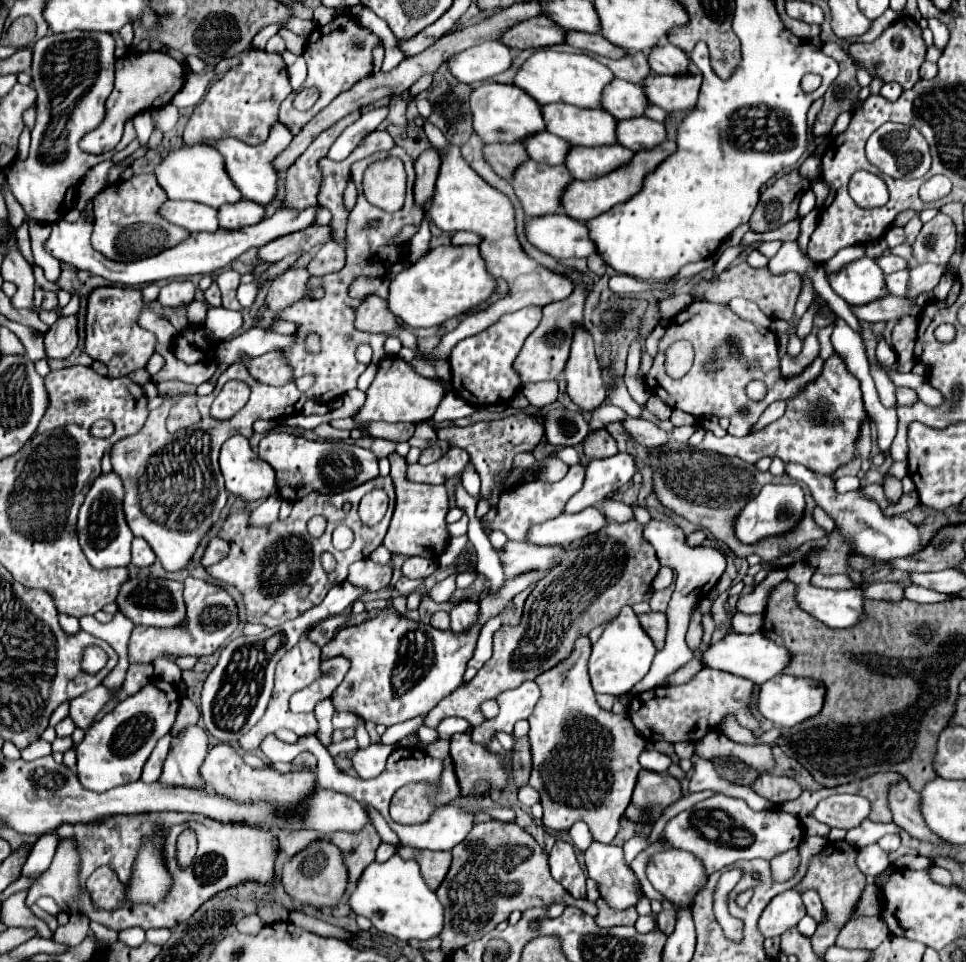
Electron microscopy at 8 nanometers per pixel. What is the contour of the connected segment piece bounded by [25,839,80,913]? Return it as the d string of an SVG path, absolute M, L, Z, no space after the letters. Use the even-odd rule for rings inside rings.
M62 839L56 849L56 855L52 859L52 865L30 887L25 901L26 905L32 907L38 897L50 895L52 899L56 899L56 903L64 911L76 913L78 911L78 905L76 905L78 869L80 869L80 859L78 859L78 851L76 851L76 841Z

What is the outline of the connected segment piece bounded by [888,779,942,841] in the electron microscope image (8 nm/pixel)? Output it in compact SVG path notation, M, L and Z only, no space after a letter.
M906 779L890 785L888 807L892 811L892 821L908 831L912 837L920 841L942 841L926 827L918 809L918 793L908 785Z

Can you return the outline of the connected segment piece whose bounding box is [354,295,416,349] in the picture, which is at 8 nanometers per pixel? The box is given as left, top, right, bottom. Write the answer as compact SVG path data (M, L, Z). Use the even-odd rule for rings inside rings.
M368 295L356 309L354 309L354 327L366 333L384 333L388 337L396 337L402 341L404 347L416 349L416 337L396 321L394 315L386 309L386 299L378 295Z

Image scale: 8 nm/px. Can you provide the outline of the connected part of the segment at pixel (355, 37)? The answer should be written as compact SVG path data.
M344 15L336 17L324 27L316 27L312 35L308 37L308 45L304 51L304 59L308 65L308 77L302 87L318 87L320 99L310 111L296 111L292 109L292 99L284 99L280 105L278 121L284 123L292 133L294 127L302 129L318 111L322 111L334 97L338 97L342 91L350 89L358 79L364 79L372 73L372 49L380 39L366 27L362 27L356 19Z

